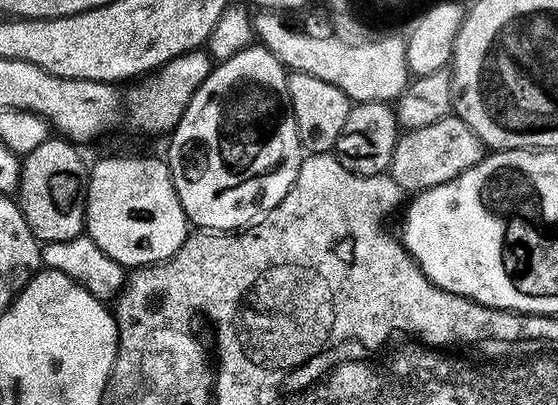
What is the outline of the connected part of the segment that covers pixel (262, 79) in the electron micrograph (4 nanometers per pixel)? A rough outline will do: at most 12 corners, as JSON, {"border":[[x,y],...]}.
{"border":[[219,61],[166,159],[189,223],[237,231],[304,151],[287,69]]}

